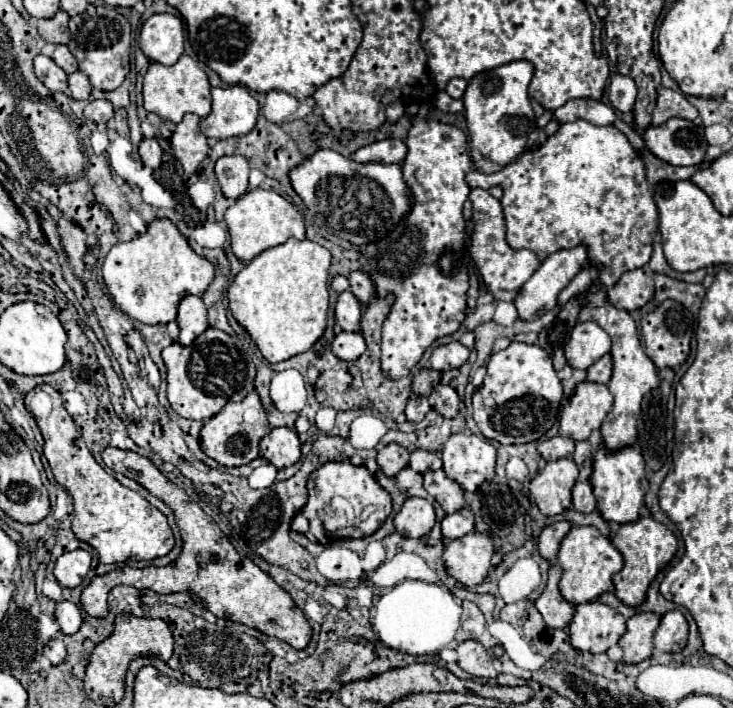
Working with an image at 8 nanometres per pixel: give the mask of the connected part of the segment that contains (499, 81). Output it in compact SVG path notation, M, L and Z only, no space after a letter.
M512 61L484 71L468 83L462 101L470 135L470 155L476 169L482 173L498 173L498 169L514 163L526 151L528 133L536 127L536 117L528 97L532 75L534 67L530 61Z

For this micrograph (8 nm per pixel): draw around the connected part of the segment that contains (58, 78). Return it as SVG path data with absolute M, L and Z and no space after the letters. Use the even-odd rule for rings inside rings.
M38 55L34 59L36 77L52 91L60 91L68 95L68 75L46 55Z

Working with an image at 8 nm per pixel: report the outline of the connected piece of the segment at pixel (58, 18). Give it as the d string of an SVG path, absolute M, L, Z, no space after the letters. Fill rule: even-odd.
M58 11L52 19L38 19L36 21L38 33L46 43L68 43L70 41L68 19L70 17L64 11Z

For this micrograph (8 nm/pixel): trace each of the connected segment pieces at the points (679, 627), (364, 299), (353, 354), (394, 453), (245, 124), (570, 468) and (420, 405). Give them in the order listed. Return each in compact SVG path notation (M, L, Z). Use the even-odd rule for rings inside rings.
M676 609L662 615L660 627L654 633L654 647L664 653L678 653L688 641L688 621Z
M354 271L352 275L350 275L350 291L354 293L354 297L362 303L362 305L368 305L368 303L372 303L374 301L374 287L372 287L372 283L370 283L370 277L366 275L366 273L362 273L362 271Z
M340 331L332 341L332 353L344 361L356 361L364 351L366 351L366 343L360 333Z
M396 443L386 445L376 457L376 461L386 477L396 477L404 467L408 467L408 459L410 459L410 453Z
M244 85L214 87L212 111L200 119L200 131L208 139L228 139L246 135L254 129L258 117L258 101Z
M570 457L546 463L530 481L528 491L544 515L560 515L572 505L572 487L578 479L578 467Z
M410 397L404 413L408 421L422 421L428 411L430 411L430 405L426 397Z

